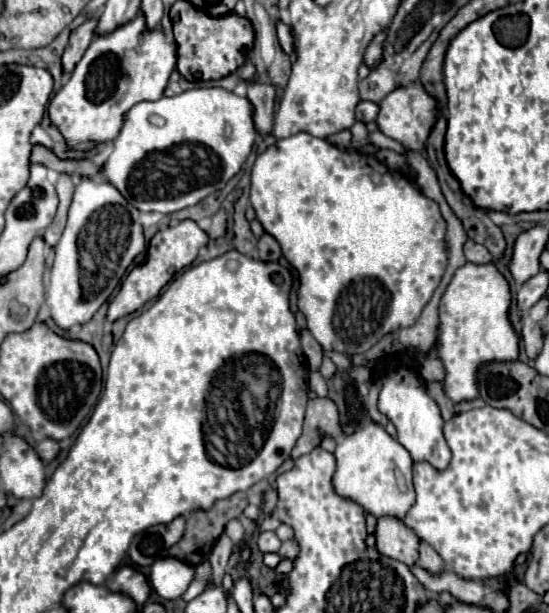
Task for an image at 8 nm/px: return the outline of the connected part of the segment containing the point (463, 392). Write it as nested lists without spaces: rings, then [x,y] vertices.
[[[493,263],[463,265],[449,283],[439,303],[439,357],[445,365],[445,395],[455,401],[475,399],[479,395],[475,371],[483,361],[513,361],[519,357],[519,339],[507,319],[511,303],[509,285]]]

